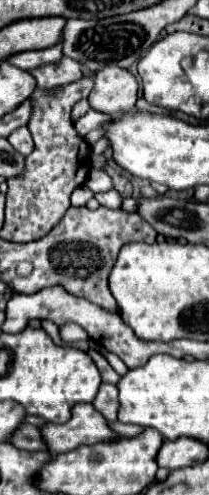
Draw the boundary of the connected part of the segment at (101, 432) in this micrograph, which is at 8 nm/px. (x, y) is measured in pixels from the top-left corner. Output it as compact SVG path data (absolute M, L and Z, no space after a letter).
M77 404L73 406L73 418L65 424L47 424L45 428L45 440L49 442L49 450L53 454L75 450L83 444L95 444L95 442L111 442L119 440L121 436L111 430L103 414L93 404Z

